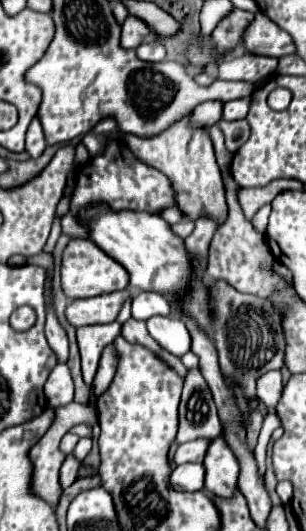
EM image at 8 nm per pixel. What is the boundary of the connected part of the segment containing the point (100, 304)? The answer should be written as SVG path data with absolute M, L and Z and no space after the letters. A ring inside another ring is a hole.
M114 291L100 297L78 299L66 307L66 319L70 325L84 327L84 325L102 325L112 323L122 307L122 303L130 297L130 291Z

